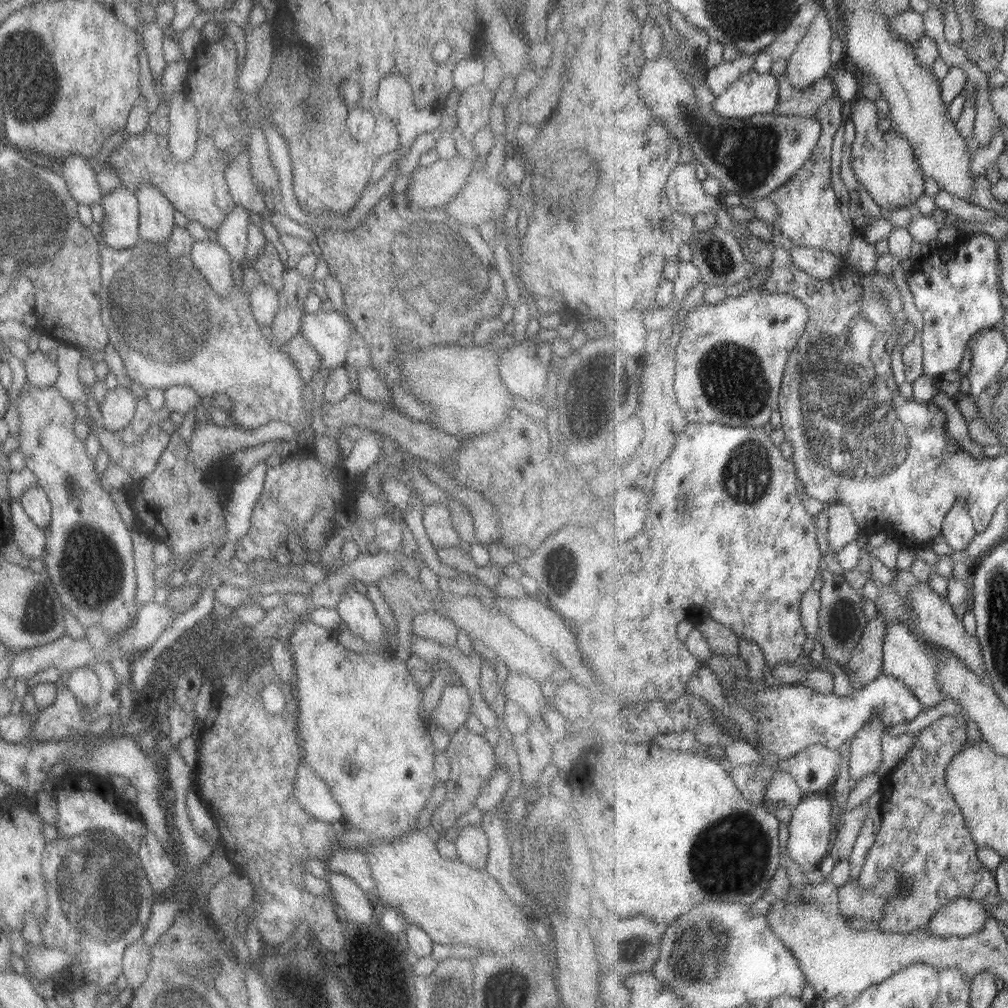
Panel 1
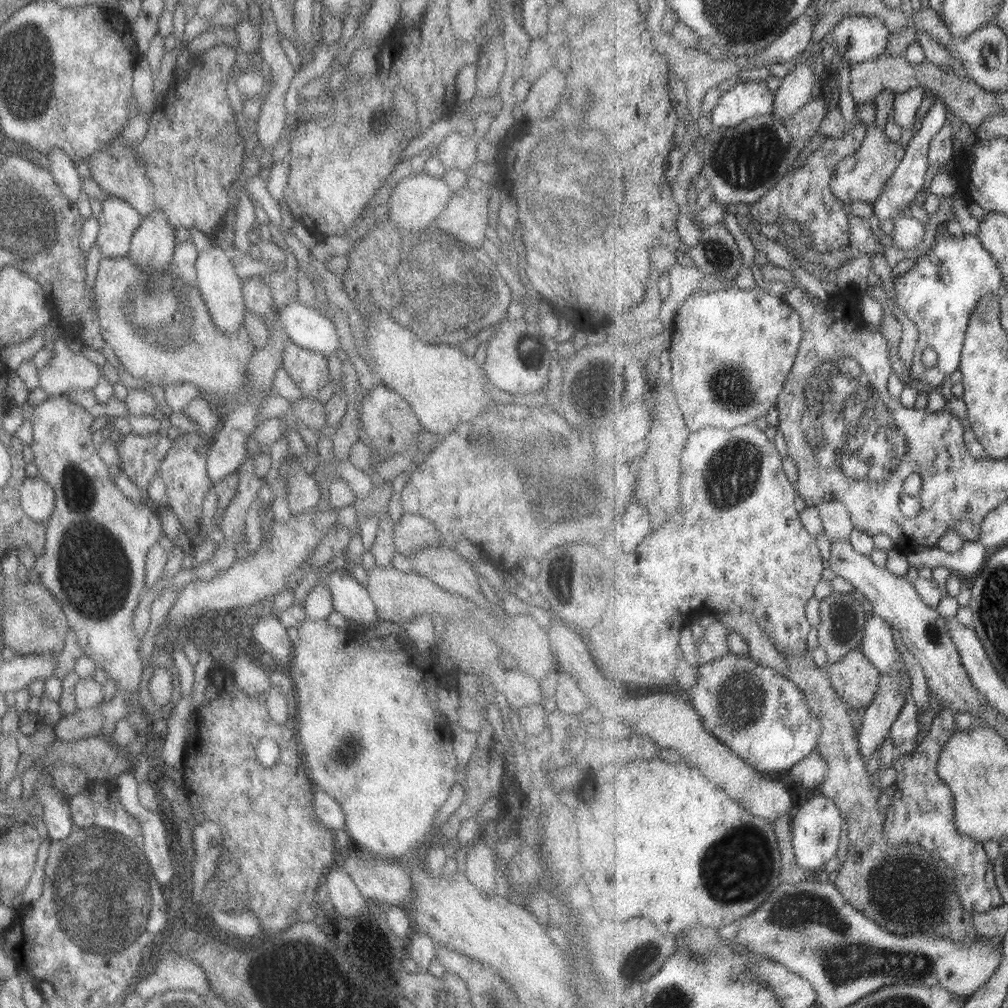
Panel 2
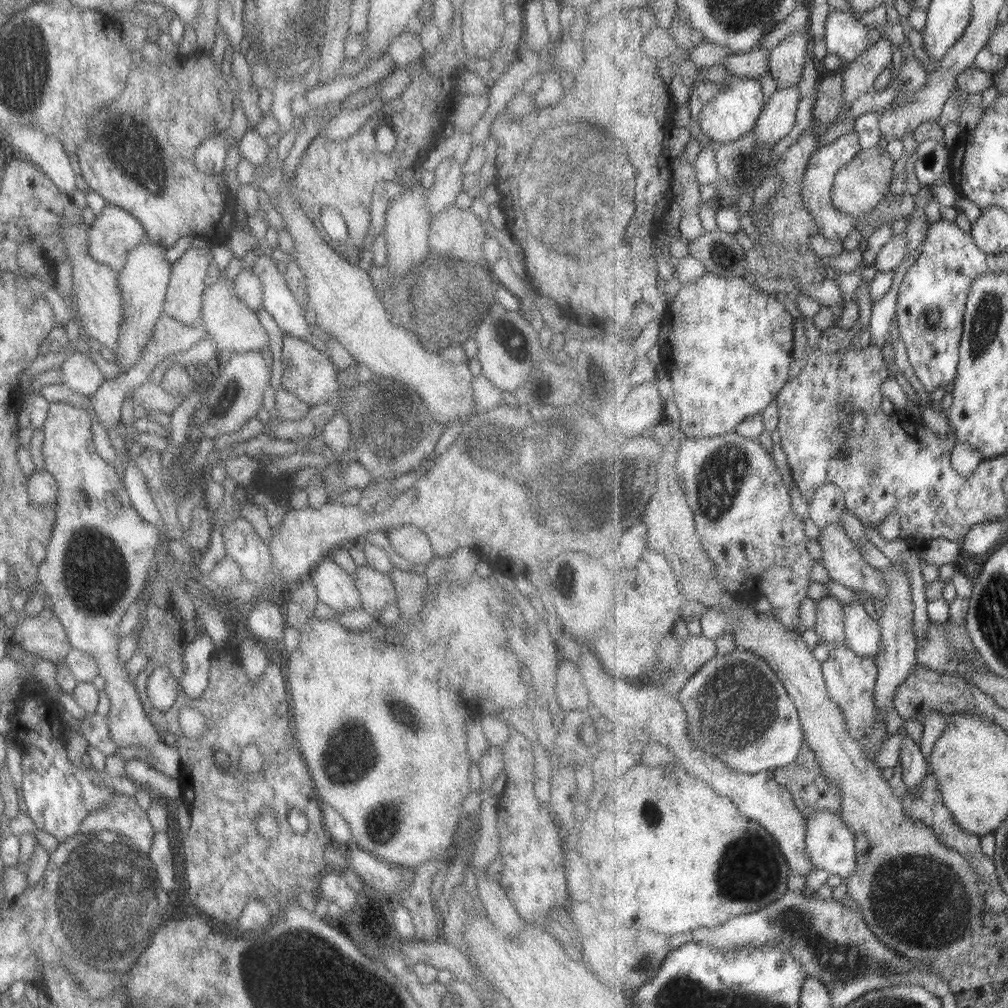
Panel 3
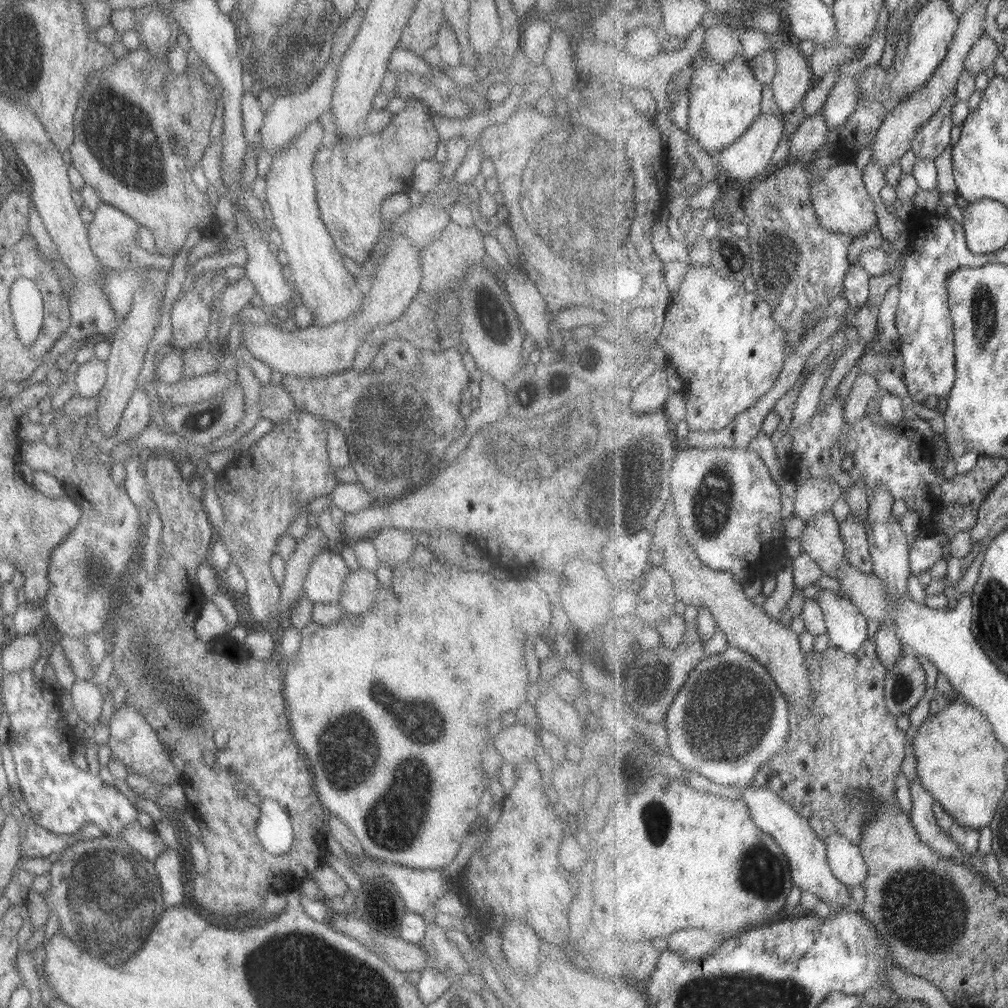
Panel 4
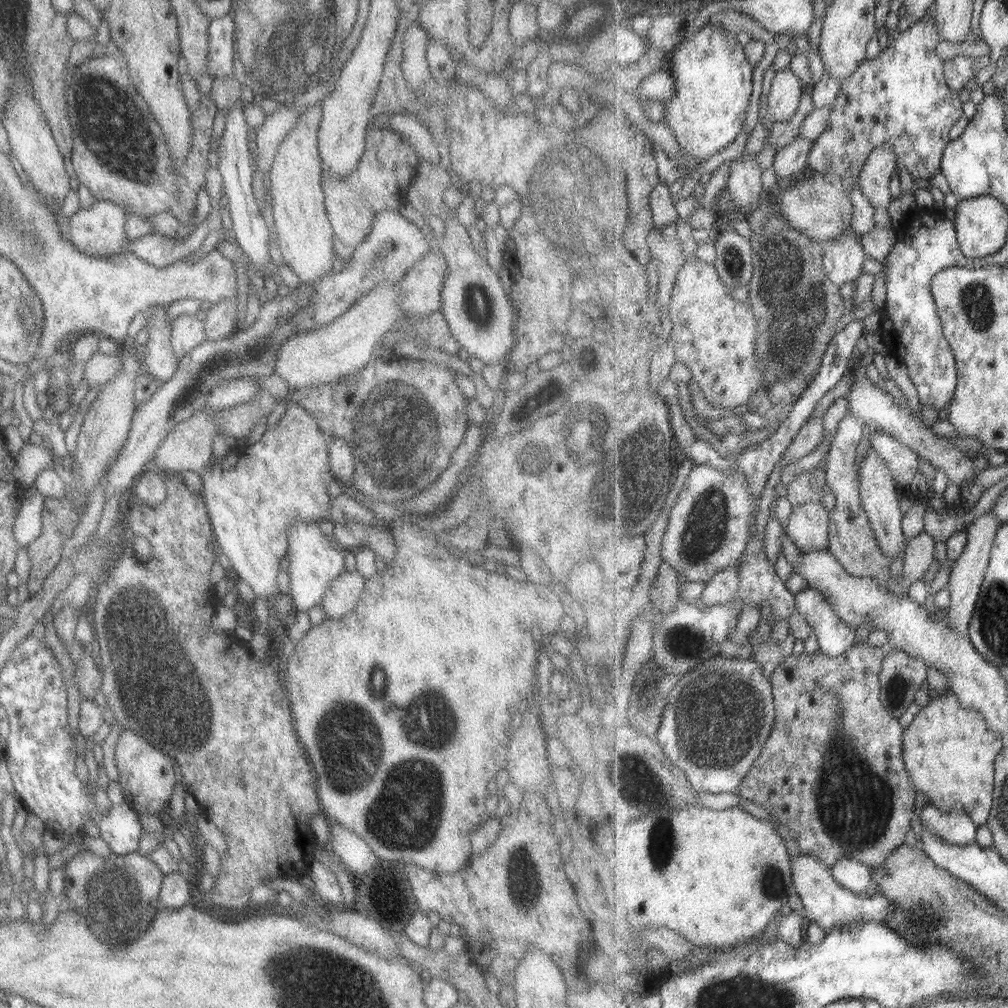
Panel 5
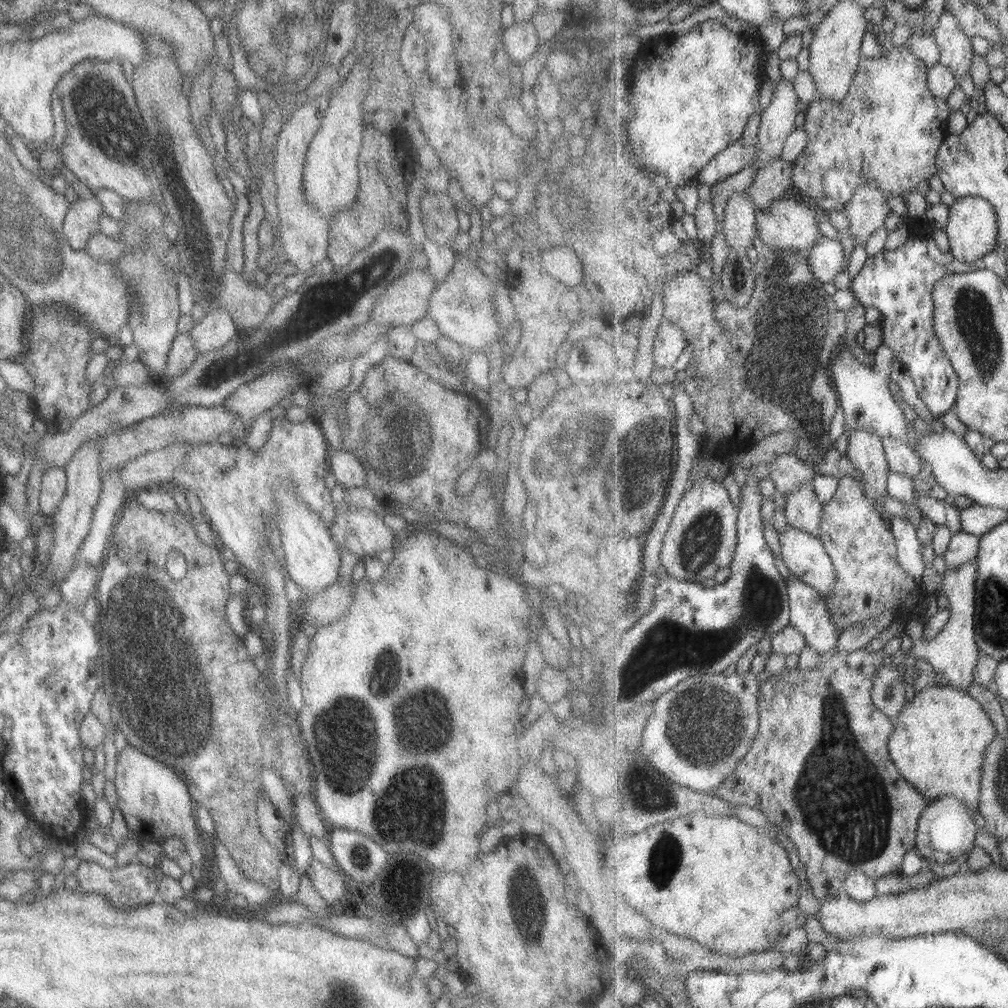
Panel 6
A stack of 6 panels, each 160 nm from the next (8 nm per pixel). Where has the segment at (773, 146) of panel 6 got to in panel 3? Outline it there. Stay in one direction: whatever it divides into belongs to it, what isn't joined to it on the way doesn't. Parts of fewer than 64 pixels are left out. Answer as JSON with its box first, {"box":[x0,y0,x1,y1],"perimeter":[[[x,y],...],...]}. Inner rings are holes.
{"box":[769,28,812,90],"perimeter":[[[807,28],[803,32],[788,36],[777,48],[769,52],[769,73],[776,79],[777,90],[789,88],[801,82],[811,39],[812,36]]]}

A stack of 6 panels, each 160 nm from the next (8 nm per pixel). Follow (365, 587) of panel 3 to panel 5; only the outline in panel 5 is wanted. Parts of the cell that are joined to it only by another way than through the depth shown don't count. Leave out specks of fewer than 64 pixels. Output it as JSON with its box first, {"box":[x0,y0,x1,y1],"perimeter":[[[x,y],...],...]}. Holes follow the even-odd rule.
{"box":[321,571,364,619],"perimeter":[[[343,571],[334,578],[321,597],[325,619],[340,619],[352,610],[364,591],[364,578],[356,571]]]}

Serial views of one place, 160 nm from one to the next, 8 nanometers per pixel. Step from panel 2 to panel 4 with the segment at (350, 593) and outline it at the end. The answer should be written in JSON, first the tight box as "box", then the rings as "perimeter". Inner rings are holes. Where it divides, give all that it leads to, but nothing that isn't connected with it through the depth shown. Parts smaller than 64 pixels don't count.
{"box":[302,548,347,604],"perimeter":[[[327,548],[316,553],[303,579],[302,596],[312,604],[335,603],[347,569],[342,554],[334,554]]]}

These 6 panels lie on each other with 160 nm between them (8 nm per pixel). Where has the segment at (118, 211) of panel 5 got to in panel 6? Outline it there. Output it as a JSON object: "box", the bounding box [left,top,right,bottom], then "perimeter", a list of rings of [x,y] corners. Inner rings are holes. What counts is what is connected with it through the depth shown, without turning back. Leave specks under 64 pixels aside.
{"box":[62,191,103,250],"perimeter":[[[88,191],[69,208],[62,221],[62,236],[72,250],[82,250],[91,236],[99,234],[99,217],[103,216],[101,203]]]}

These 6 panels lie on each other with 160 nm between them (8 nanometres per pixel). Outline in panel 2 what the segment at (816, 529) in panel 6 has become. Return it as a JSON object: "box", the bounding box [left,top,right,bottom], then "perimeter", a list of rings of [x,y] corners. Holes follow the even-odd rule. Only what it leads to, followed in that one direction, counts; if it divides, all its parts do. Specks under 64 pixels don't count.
{"box":[829,541,993,729],"perimeter":[[[833,541],[829,561],[837,576],[848,581],[871,602],[873,614],[888,621],[900,632],[903,643],[921,664],[930,692],[936,694],[945,709],[971,714],[980,721],[980,726],[993,729],[983,721],[985,710],[993,706],[985,702],[982,694],[973,685],[969,672],[964,668],[957,645],[950,635],[948,620],[936,609],[925,604],[922,596],[906,577],[894,575],[889,569],[878,567],[871,557],[861,554],[851,541]]]}

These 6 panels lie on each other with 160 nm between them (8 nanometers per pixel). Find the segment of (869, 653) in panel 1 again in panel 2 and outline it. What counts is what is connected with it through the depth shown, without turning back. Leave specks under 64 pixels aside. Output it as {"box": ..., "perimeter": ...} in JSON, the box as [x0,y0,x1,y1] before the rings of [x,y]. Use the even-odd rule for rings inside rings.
{"box":[826,648,882,709],"perimeter":[[[858,648],[847,652],[840,662],[829,663],[826,670],[830,675],[832,686],[850,709],[869,707],[876,698],[876,693],[880,690],[882,674]]]}

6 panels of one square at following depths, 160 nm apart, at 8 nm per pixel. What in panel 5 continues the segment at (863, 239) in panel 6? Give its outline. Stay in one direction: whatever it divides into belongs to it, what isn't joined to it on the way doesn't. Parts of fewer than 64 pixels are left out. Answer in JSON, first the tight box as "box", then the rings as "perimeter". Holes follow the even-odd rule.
{"box":[860,144,897,209],"perimeter":[[[892,144],[878,146],[861,170],[860,182],[863,195],[869,197],[869,203],[874,209],[888,209],[893,202],[889,192],[889,182],[893,172],[897,172],[896,152]]]}

